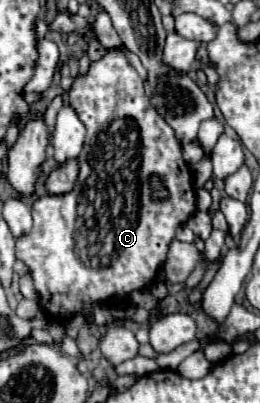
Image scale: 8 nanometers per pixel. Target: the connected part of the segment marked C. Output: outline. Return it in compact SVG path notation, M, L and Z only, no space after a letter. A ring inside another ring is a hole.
M111 50L99 62L91 62L87 76L79 76L73 82L69 104L87 128L85 146L79 154L79 180L69 194L37 198L33 204L33 230L17 240L17 258L29 266L39 304L53 316L49 320L59 324L77 316L85 304L117 304L133 290L149 288L167 258L175 230L195 212L191 166L183 160L181 144L173 128L159 116L155 106L151 106L143 90L143 80L123 52ZM153 172L159 174L169 188L169 200L165 202L157 202L149 196L147 178Z

